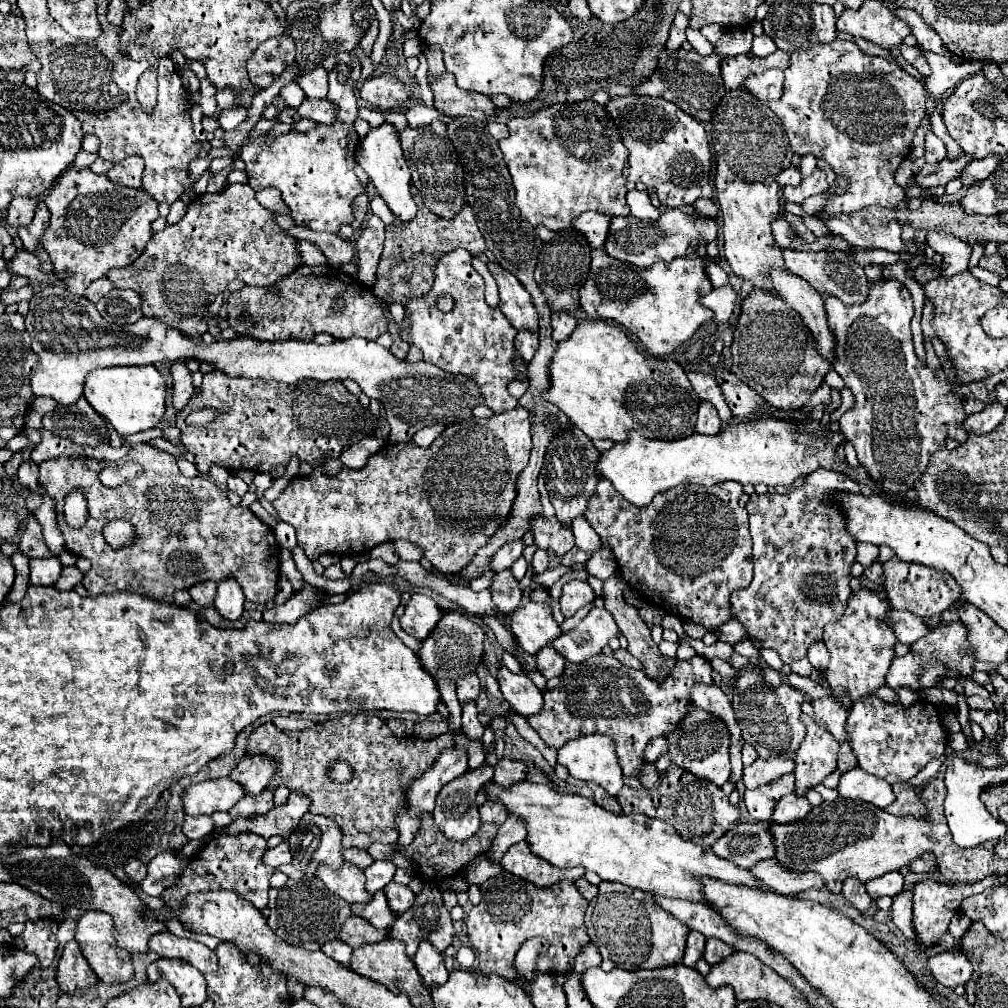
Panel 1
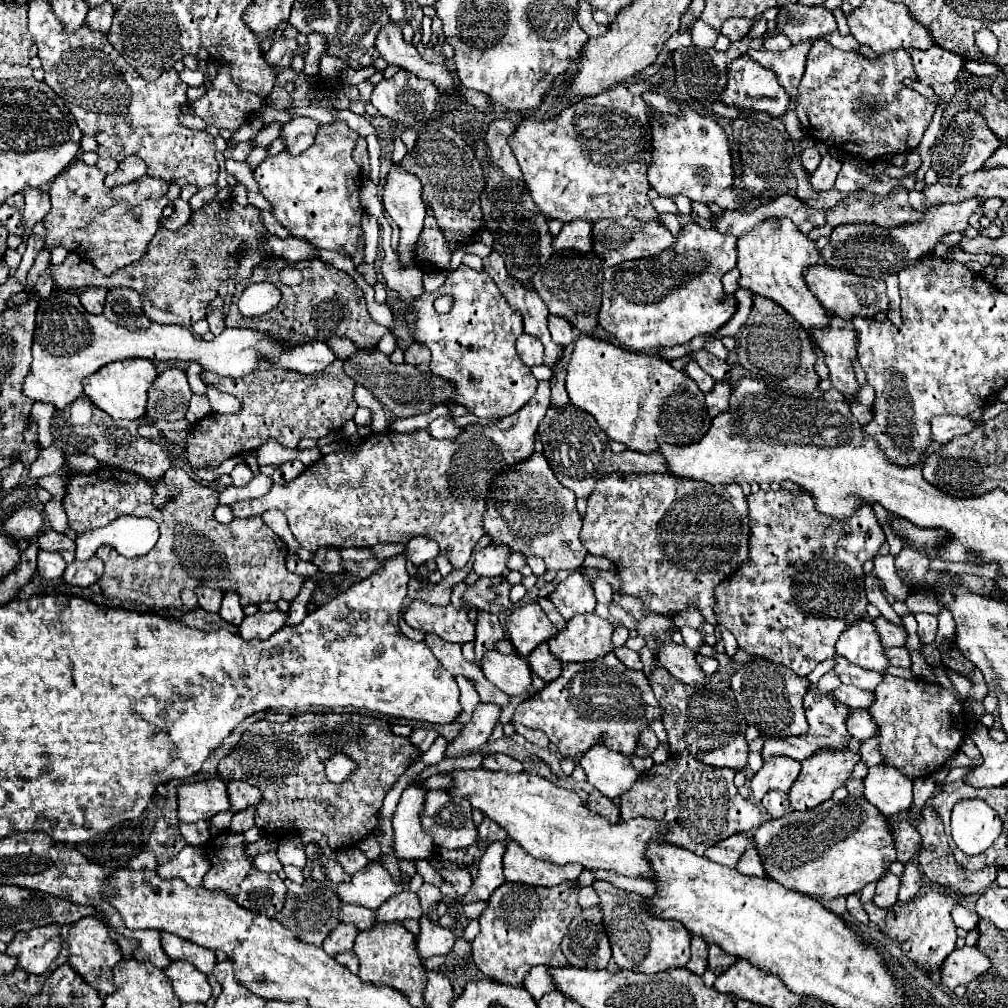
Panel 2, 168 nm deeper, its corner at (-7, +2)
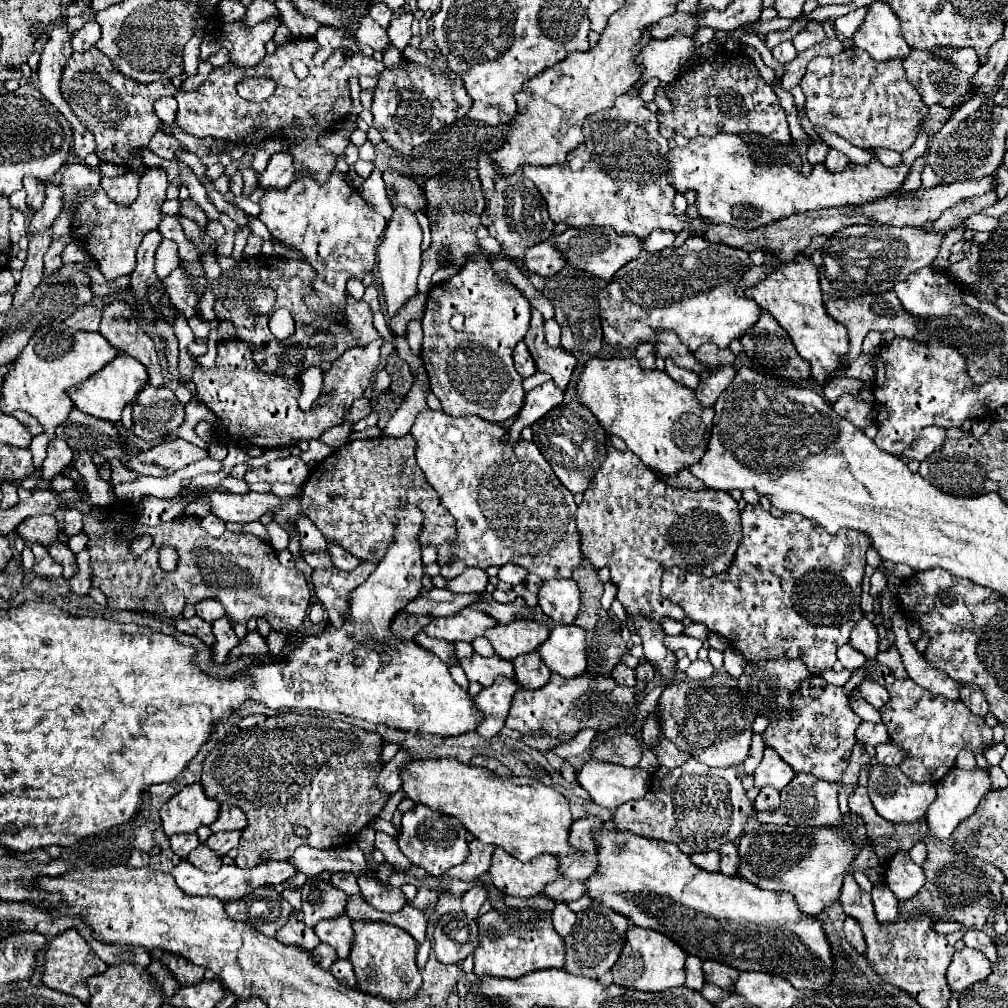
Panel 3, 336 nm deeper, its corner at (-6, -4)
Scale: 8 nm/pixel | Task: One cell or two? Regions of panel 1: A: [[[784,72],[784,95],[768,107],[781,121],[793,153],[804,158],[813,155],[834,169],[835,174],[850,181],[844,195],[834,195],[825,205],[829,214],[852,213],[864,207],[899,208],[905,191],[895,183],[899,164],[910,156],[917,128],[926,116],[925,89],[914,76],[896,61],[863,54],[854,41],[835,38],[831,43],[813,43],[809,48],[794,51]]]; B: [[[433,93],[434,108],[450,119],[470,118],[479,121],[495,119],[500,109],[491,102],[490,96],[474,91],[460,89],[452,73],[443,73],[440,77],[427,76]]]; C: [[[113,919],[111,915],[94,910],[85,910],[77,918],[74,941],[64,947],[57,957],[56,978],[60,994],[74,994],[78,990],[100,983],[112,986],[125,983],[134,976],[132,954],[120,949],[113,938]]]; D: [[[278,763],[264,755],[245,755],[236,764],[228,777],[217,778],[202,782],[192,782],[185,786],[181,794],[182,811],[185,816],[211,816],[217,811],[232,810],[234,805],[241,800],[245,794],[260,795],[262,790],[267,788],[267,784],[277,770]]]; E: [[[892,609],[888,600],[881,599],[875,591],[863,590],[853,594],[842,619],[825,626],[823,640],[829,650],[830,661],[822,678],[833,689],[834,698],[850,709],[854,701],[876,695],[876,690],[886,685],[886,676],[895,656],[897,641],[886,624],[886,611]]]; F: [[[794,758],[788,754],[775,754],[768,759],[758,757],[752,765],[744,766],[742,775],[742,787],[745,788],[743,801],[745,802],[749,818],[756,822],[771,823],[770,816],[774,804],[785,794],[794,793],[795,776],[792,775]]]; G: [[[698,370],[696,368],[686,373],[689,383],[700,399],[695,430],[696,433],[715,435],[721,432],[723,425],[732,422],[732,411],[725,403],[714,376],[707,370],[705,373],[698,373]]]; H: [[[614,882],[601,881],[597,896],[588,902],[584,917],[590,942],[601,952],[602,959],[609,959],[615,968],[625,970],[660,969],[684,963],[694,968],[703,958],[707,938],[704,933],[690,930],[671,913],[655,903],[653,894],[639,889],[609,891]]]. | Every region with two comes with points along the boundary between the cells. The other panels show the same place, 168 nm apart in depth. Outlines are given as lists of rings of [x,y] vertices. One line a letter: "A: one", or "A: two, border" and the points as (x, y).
A: one
B: one
C: two, border (74, 941), (85, 961), (98, 981)
D: two, border (228, 775), (237, 783), (246, 793)
E: one
F: two, border (791, 773), (781, 774), (777, 778), (756, 788), (745, 789)
G: two, border (700, 402), (702, 400), (708, 401), (717, 411), (723, 424)
H: two, border (690, 930), (686, 938), (682, 961)

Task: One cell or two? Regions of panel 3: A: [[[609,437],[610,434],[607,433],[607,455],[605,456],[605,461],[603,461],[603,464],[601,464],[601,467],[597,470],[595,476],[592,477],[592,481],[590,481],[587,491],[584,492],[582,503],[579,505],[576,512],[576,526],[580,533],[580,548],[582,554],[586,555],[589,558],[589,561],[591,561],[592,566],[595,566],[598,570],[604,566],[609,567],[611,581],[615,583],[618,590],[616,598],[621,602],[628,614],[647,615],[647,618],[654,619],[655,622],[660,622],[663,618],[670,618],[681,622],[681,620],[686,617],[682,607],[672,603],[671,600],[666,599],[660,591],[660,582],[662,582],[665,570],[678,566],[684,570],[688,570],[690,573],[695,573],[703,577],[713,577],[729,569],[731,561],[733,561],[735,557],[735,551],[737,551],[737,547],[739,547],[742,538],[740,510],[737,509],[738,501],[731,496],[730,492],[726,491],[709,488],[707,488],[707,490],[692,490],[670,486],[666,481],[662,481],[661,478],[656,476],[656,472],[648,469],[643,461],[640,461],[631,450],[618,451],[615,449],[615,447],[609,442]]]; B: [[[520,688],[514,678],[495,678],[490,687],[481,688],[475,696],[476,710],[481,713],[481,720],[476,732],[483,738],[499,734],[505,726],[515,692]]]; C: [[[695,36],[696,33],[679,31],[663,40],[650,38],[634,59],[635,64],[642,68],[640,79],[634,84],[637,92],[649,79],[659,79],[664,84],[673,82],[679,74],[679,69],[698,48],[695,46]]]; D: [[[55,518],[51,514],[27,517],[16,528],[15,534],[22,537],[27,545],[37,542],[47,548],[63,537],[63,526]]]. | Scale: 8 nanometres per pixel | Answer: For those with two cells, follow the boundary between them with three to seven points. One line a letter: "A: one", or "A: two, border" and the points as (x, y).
A: one
B: one
C: one
D: one

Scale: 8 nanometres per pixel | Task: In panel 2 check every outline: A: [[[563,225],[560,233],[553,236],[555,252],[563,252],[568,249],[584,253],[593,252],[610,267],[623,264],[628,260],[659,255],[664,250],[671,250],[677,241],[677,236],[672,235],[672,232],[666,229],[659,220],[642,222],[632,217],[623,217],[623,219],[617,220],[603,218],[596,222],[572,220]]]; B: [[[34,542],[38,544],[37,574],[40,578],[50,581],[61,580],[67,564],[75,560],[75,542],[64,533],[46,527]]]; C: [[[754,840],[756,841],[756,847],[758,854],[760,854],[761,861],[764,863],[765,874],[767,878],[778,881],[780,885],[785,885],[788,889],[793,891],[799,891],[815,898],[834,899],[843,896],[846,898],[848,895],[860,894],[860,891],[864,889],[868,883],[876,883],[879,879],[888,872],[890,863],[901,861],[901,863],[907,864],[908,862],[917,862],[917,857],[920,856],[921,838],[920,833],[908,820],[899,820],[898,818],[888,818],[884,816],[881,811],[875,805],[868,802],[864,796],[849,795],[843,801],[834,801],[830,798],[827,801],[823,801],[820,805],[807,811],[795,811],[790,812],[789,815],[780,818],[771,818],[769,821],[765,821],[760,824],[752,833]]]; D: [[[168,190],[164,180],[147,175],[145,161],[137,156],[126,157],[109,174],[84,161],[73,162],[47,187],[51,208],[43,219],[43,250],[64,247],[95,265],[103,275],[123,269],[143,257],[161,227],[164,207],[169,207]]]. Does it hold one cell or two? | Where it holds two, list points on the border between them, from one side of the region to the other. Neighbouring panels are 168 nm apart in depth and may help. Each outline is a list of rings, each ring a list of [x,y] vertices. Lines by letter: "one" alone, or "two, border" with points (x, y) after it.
A: two, border (593, 222), (591, 230), (593, 251)
B: two, border (39, 550), (57, 552), (67, 563)
C: two, border (890, 818), (893, 839), (897, 859)
D: two, border (105, 174), (103, 181), (109, 187), (132, 182), (146, 175)

